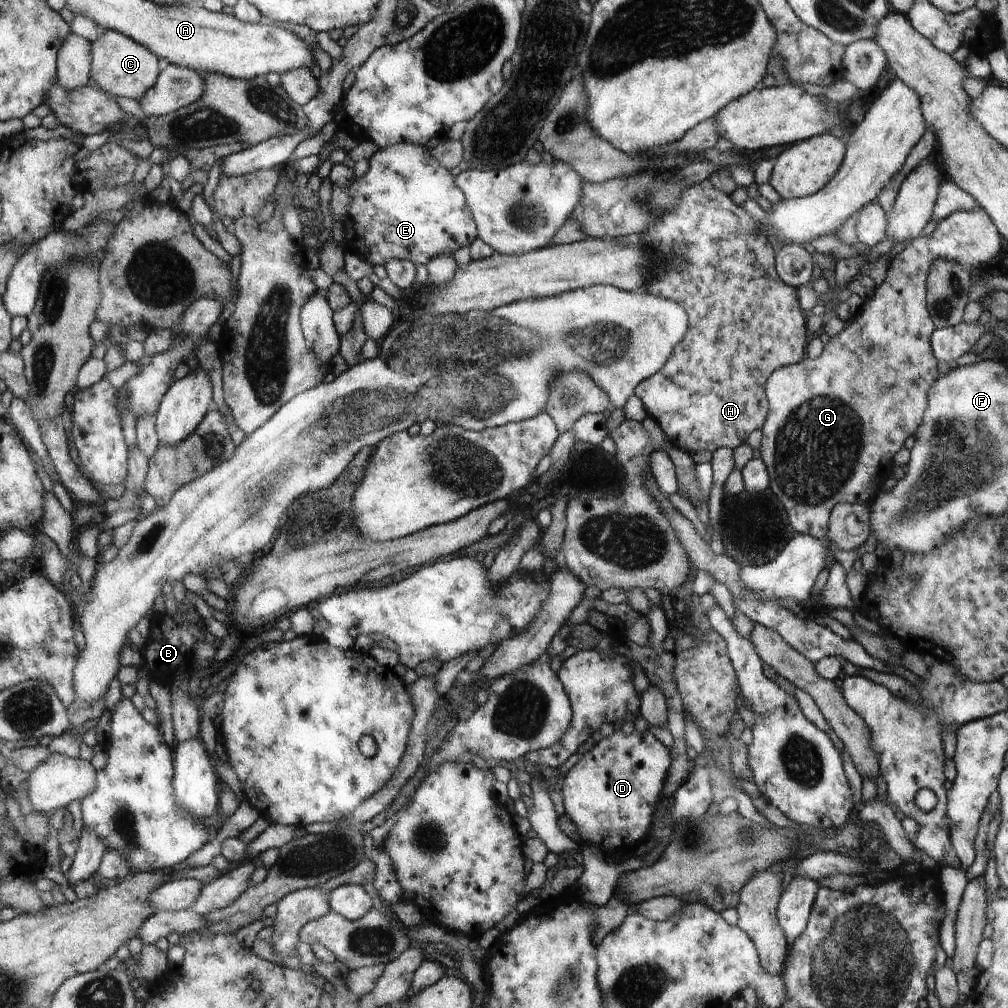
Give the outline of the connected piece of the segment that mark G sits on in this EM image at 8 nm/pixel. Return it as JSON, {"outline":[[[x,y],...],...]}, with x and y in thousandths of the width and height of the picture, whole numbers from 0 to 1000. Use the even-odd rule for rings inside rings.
{"outline":[[[970,206],[967,209],[948,209],[935,217],[931,222],[926,223],[926,231],[918,235],[909,235],[905,237],[902,244],[899,244],[895,250],[890,252],[882,259],[879,276],[873,284],[869,284],[866,293],[858,297],[852,309],[852,312],[844,313],[839,319],[838,326],[832,332],[823,334],[821,339],[816,342],[816,351],[812,355],[798,354],[782,363],[774,364],[764,373],[760,379],[760,392],[764,401],[764,411],[756,425],[757,432],[753,446],[754,454],[758,457],[763,470],[763,484],[779,502],[784,520],[787,522],[788,529],[806,531],[807,533],[818,536],[822,527],[822,512],[824,506],[831,499],[851,499],[857,501],[857,498],[865,496],[871,486],[877,482],[885,468],[885,454],[887,450],[897,442],[901,433],[907,433],[910,425],[915,419],[917,406],[920,404],[920,389],[923,383],[931,377],[931,365],[929,365],[929,354],[925,351],[923,341],[923,332],[927,329],[926,317],[923,317],[923,308],[920,306],[920,274],[930,256],[946,259],[956,266],[972,269],[978,264],[996,243],[997,239],[991,227],[988,226],[986,219],[980,214],[980,211]]]}

